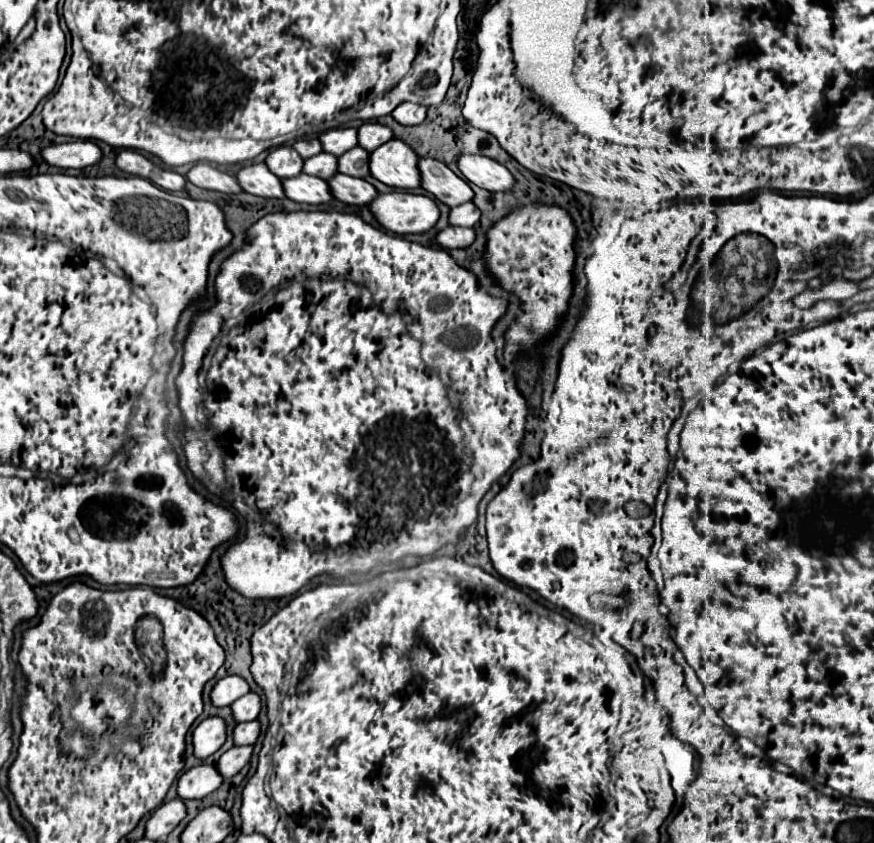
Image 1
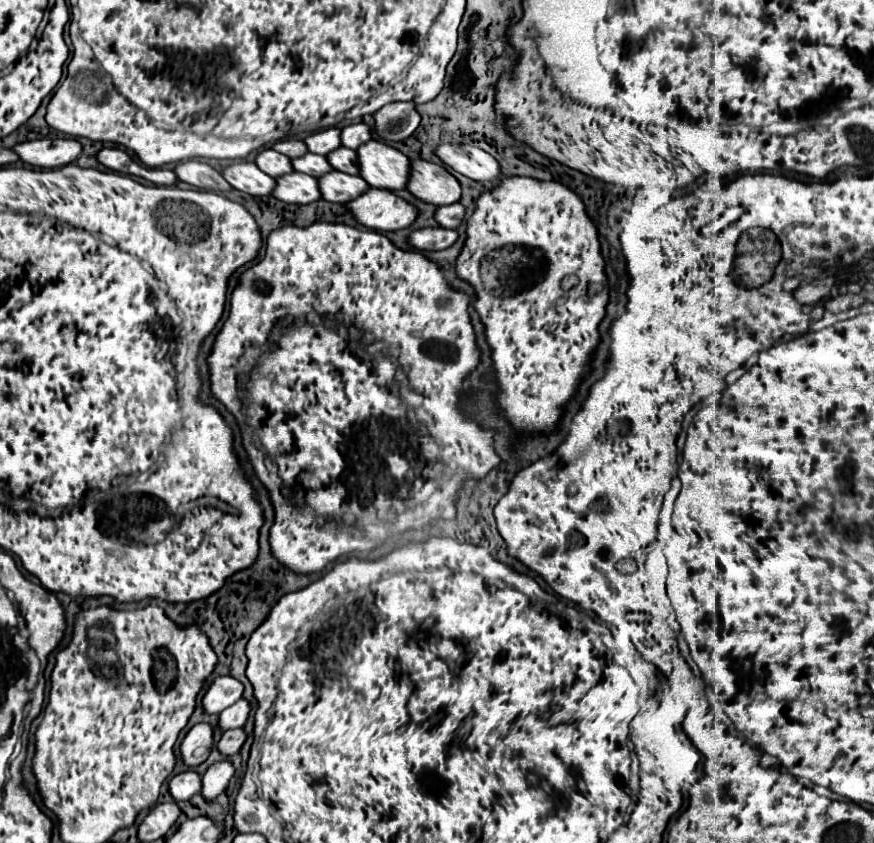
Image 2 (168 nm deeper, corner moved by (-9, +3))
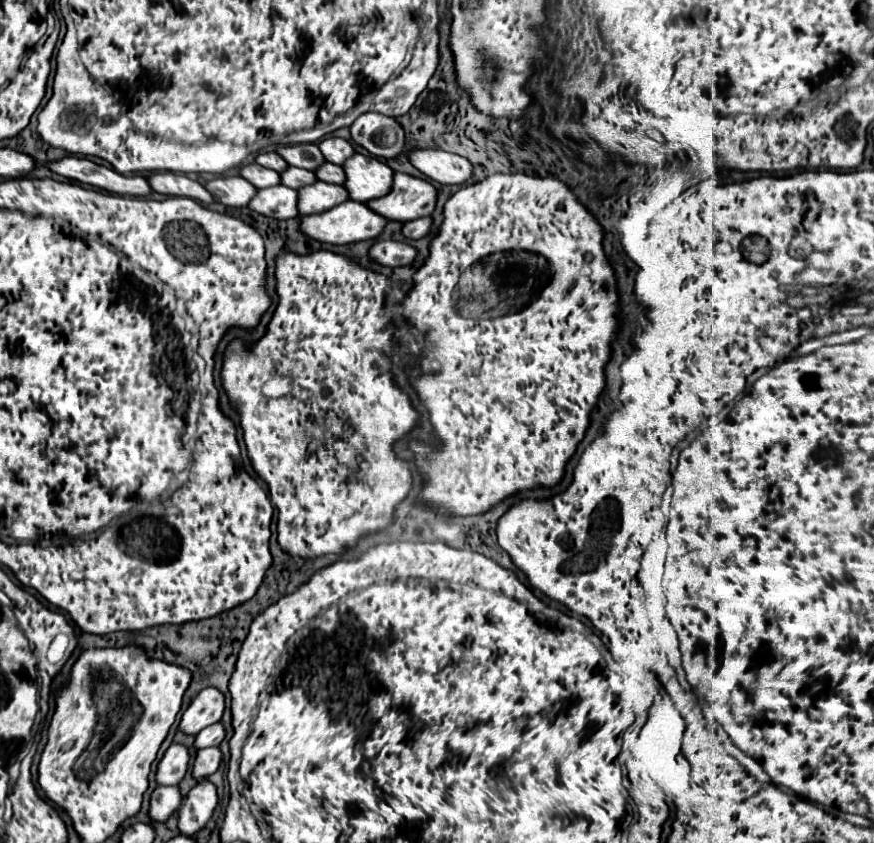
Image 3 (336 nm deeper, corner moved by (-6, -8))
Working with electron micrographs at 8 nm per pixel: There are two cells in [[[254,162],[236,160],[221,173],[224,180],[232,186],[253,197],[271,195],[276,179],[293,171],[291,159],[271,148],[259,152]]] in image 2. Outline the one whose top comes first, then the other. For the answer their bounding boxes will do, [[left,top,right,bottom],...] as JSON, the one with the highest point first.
[[254,147,293,179],[221,160,276,197]]

